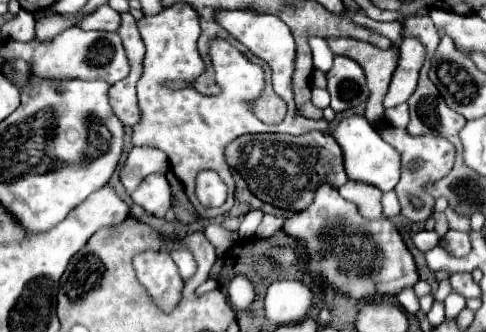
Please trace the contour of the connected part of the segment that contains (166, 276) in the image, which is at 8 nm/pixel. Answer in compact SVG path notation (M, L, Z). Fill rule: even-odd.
M144 252L134 258L134 268L140 284L152 294L158 306L170 312L180 300L184 286L174 260L164 252Z

